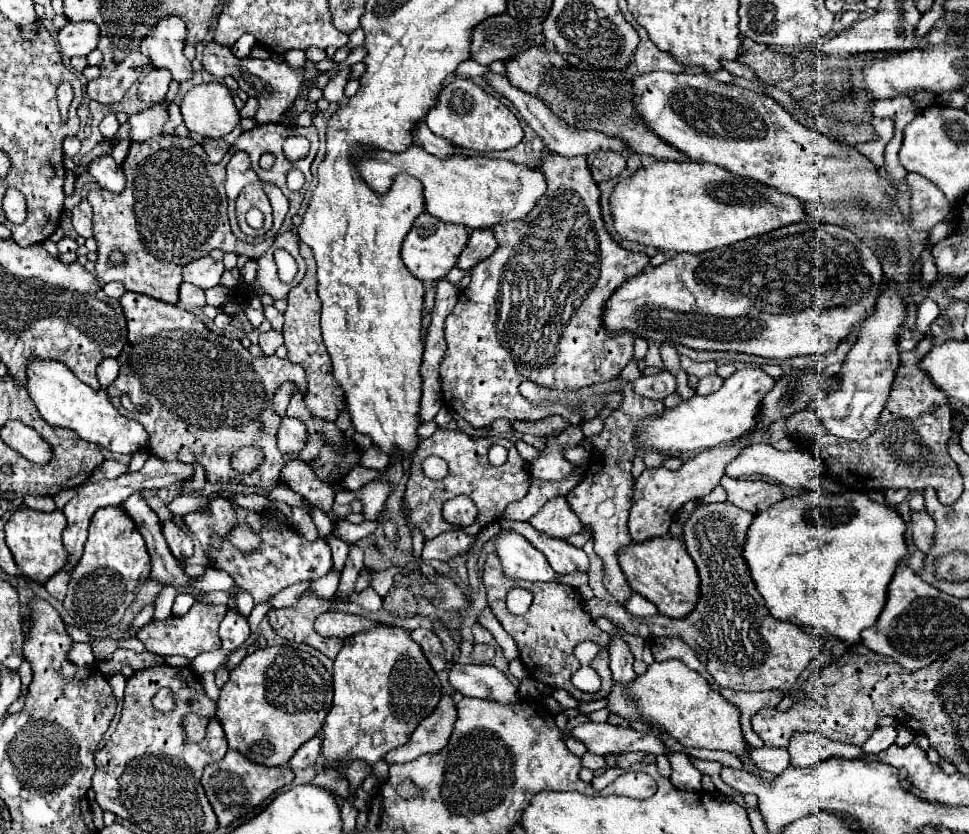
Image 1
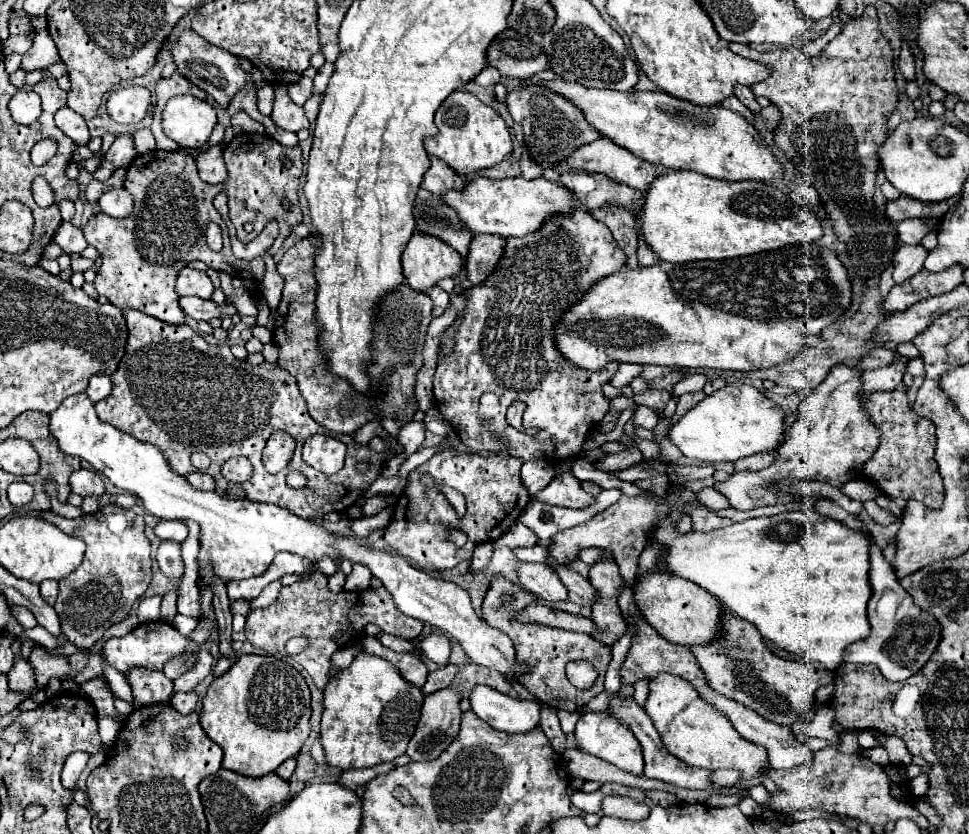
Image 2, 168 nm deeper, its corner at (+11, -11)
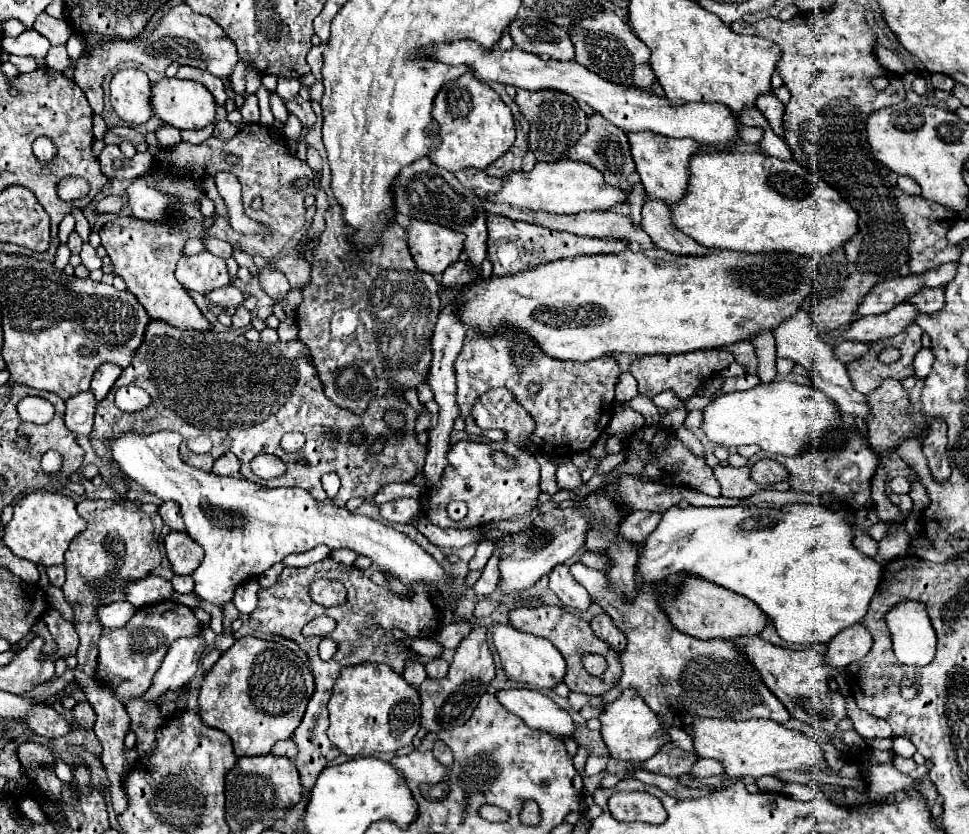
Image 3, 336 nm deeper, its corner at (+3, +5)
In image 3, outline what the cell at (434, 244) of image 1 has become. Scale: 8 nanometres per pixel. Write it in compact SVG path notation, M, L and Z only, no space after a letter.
M413 220L407 228L407 244L413 262L433 276L443 274L443 270L459 260L463 250L463 232L443 228L433 222Z

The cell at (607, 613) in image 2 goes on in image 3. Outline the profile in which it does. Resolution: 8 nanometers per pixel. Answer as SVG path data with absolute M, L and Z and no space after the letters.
M603 614L603 616L595 616L593 620L591 620L591 630L595 630L595 636L599 636L599 640L605 640L609 646L611 646L611 650L615 650L615 652L623 652L623 648L625 648L625 638L623 638L623 634L617 630L617 626L613 624L613 620L611 620L611 616L609 614Z

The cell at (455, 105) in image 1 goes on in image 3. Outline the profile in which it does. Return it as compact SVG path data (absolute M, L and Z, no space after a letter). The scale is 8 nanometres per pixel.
M471 72L447 82L435 96L431 110L433 120L439 124L439 144L431 148L429 158L433 164L457 172L463 168L485 170L501 158L515 142L515 124L509 106L505 106L497 92L479 82Z

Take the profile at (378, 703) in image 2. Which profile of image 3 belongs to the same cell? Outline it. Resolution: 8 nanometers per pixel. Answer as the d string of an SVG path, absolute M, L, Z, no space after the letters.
M357 664L343 668L329 700L329 740L347 756L373 756L379 752L393 752L413 742L419 720L421 700L419 692L395 674L387 664Z

